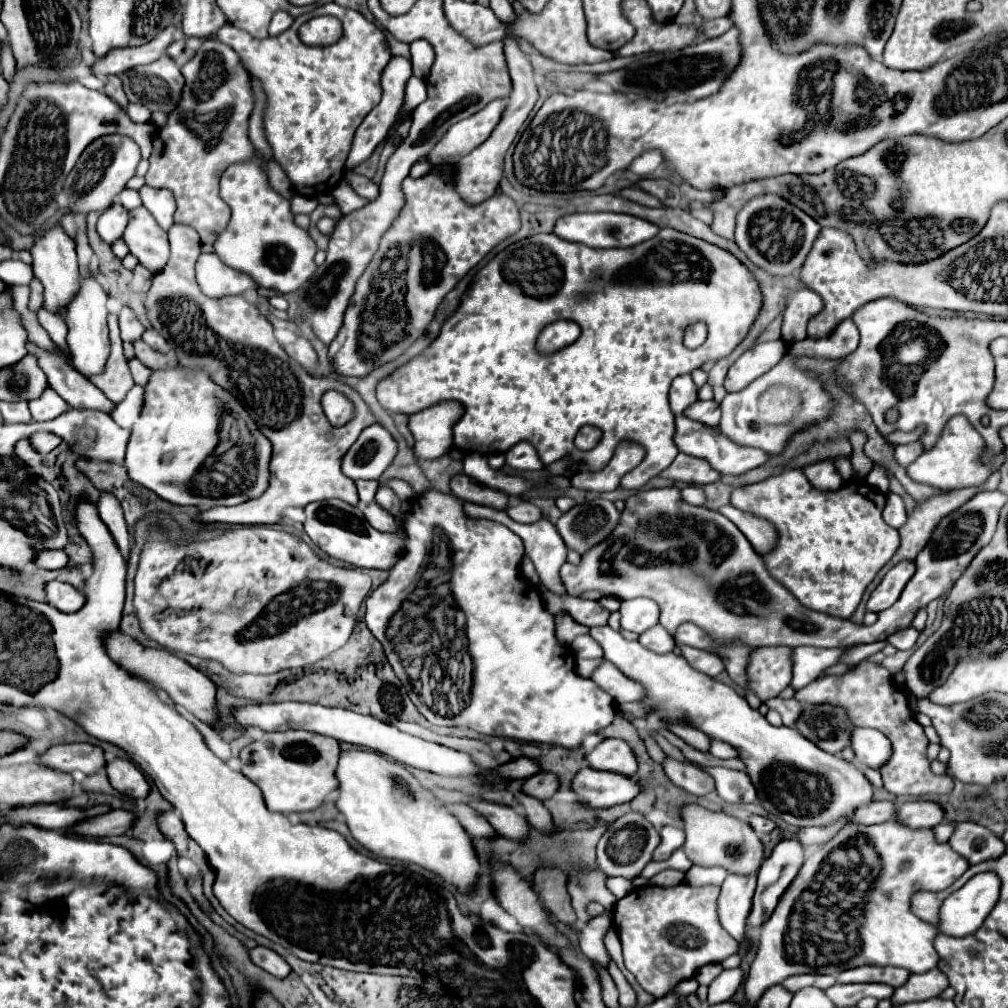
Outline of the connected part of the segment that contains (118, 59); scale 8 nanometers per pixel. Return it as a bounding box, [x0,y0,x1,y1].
[91,27,175,77]

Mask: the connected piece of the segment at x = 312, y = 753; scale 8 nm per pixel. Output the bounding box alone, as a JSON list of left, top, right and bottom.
[241,729,341,813]

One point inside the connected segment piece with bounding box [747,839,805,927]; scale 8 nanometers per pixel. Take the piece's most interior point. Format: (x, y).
(776, 873)

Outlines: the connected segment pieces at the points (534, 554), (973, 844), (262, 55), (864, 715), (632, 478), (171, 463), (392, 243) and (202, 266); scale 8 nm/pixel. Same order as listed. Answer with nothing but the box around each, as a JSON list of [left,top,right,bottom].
[[505,519,567,595],[949,823,1005,865],[217,3,391,197],[795,661,953,795],[377,229,763,490],[125,369,271,511],[329,171,521,377],[197,253,255,297]]

